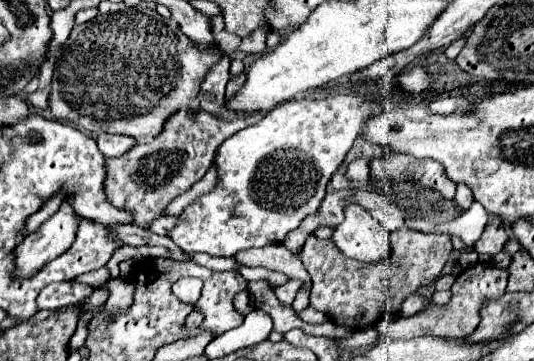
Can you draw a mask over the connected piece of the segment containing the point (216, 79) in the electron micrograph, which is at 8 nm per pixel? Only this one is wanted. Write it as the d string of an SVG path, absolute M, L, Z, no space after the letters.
M229 56L219 58L219 62L215 62L209 68L209 72L205 74L205 80L201 84L201 90L197 94L197 98L201 100L199 102L199 108L203 108L205 112L211 112L211 114L213 112L219 112L219 117L226 120L235 120L255 115L255 113L237 114L224 107L226 86L230 79L229 69Z

